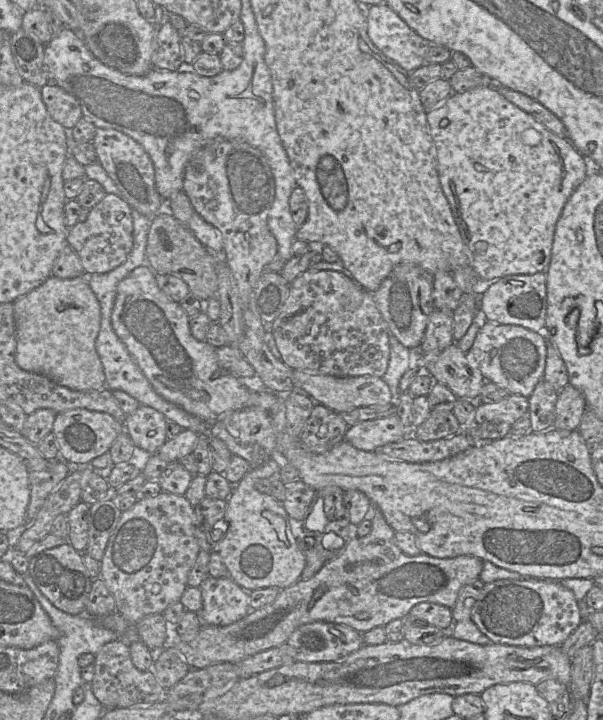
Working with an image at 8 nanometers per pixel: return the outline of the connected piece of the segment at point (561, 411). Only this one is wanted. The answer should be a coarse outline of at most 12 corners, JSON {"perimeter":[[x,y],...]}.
{"perimeter":[[568,384],[558,393],[552,428],[578,429],[587,404]]}

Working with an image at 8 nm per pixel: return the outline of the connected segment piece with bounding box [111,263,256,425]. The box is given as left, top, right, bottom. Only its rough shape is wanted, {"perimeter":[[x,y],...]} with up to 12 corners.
{"perimeter":[[145,263],[113,330],[154,390],[213,424],[253,406]]}

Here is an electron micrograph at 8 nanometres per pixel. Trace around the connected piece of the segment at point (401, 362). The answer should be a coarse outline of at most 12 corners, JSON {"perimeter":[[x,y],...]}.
{"perimeter":[[389,335],[390,356],[383,380],[392,400],[399,400],[399,382],[415,362],[414,351]]}

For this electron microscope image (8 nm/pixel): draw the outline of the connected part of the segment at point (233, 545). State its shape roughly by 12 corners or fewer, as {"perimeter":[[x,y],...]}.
{"perimeter":[[253,466],[227,499],[213,550],[247,592],[287,588],[305,555],[283,504],[255,487]]}

